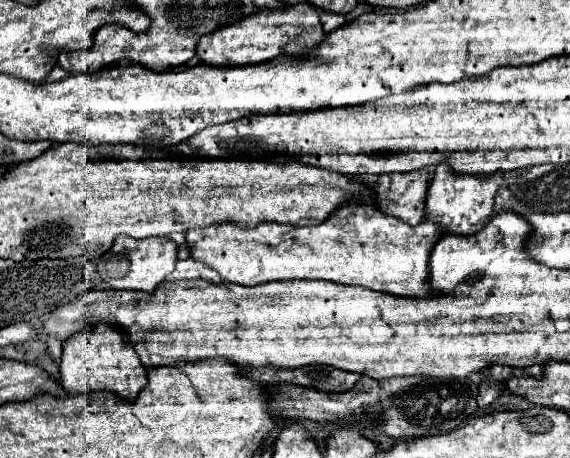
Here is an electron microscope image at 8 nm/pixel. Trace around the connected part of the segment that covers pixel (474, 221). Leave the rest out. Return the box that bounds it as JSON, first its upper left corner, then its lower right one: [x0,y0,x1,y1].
[425,162,499,234]

